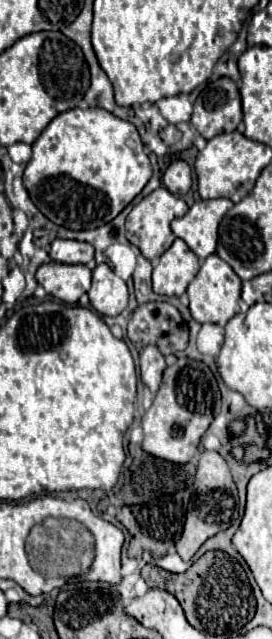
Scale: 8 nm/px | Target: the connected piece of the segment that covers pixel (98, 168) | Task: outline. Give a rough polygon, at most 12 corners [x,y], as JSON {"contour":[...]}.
{"contour":[[56,115],[24,187],[52,223],[110,223],[144,189],[132,123]]}

